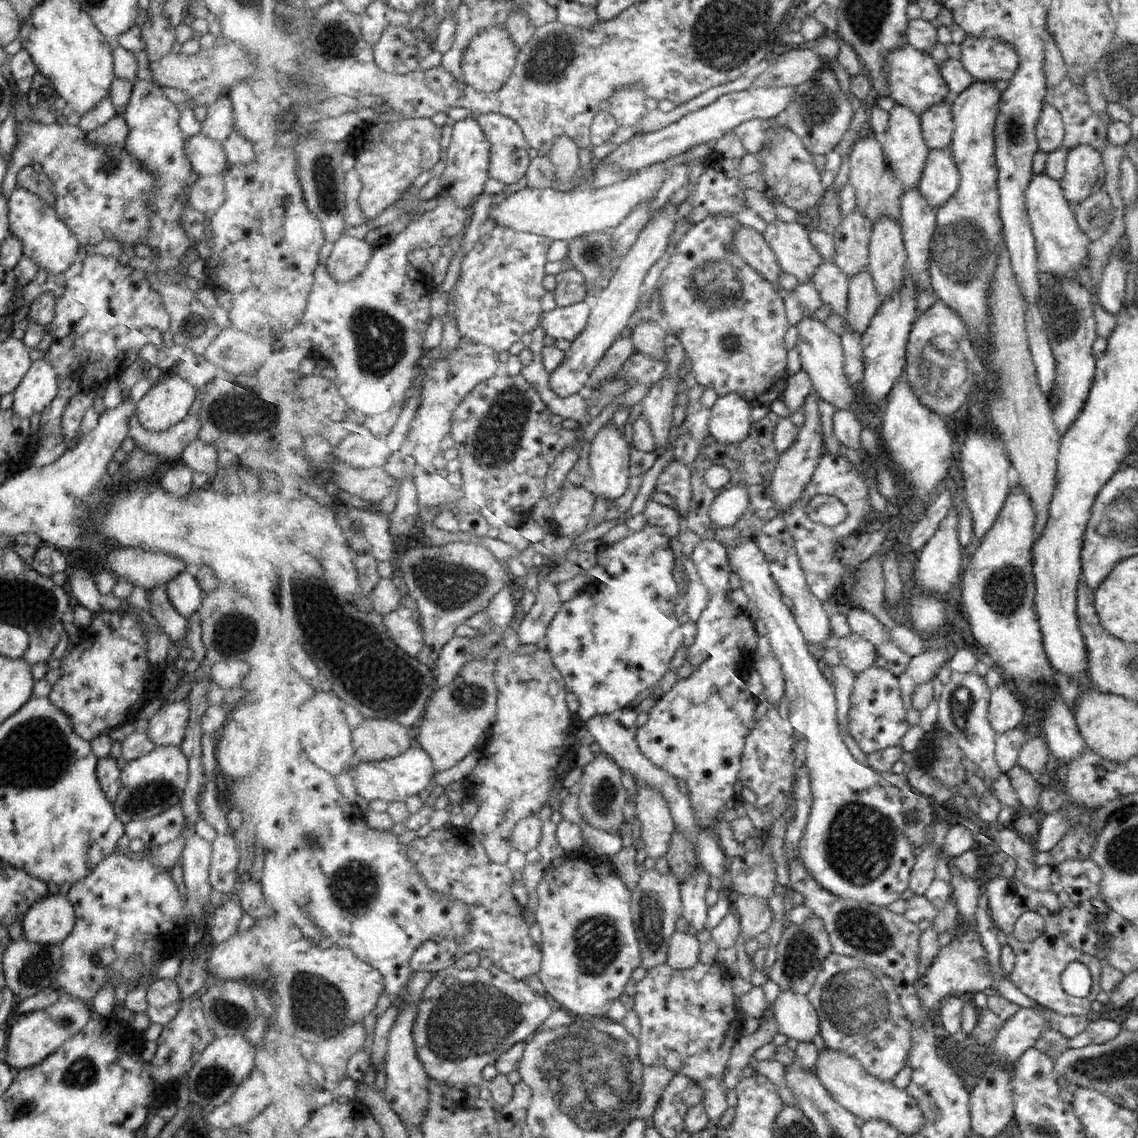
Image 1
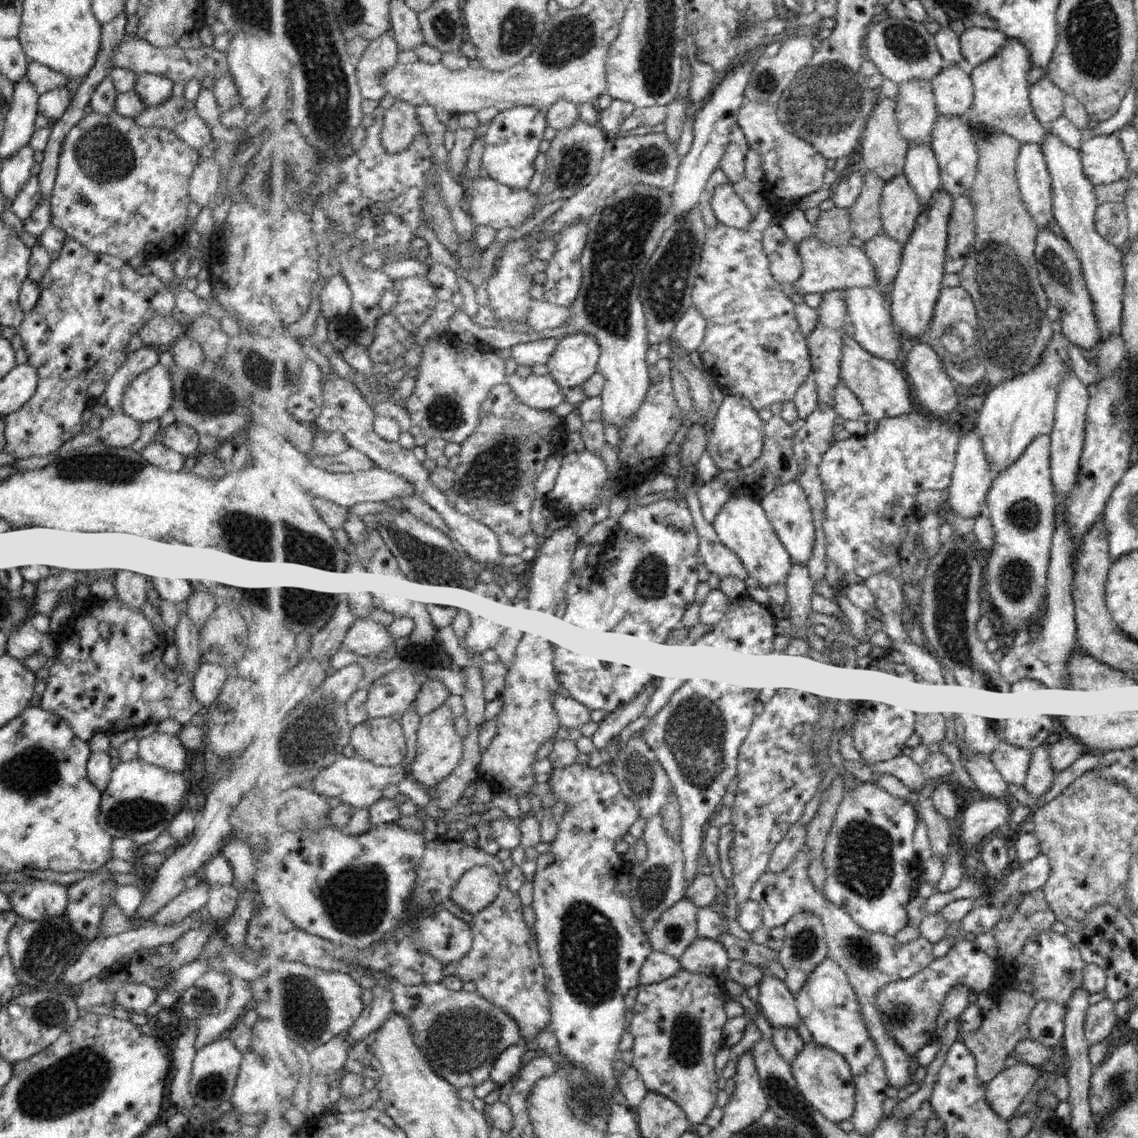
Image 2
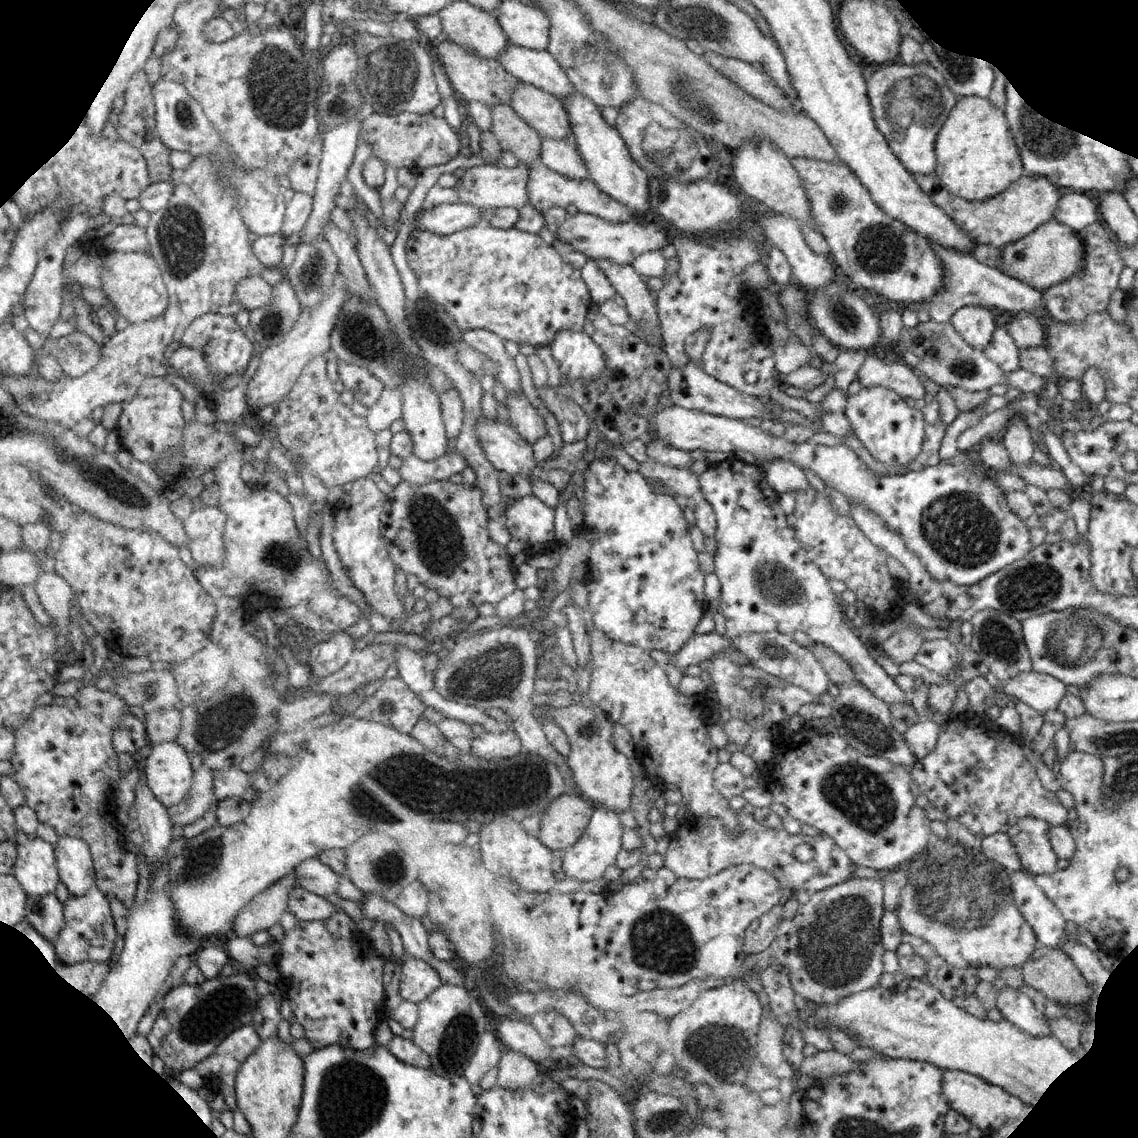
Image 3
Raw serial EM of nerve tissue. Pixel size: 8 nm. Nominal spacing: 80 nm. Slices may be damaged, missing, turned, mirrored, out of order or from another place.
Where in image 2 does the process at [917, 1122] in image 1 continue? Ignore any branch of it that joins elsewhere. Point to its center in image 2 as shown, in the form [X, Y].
[824, 1076]

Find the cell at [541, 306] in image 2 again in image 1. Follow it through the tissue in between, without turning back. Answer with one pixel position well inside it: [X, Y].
[567, 323]

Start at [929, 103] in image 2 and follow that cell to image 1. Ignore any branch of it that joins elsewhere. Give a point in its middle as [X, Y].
[904, 143]

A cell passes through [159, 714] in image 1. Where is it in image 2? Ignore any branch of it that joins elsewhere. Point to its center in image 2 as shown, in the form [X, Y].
[165, 751]

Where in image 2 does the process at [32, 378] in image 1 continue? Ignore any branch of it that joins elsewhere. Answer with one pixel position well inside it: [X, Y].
[5, 397]

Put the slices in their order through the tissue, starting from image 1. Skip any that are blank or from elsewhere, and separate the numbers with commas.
1, 3, 2

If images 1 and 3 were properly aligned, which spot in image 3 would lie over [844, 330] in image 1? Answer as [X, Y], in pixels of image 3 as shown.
[579, 201]

